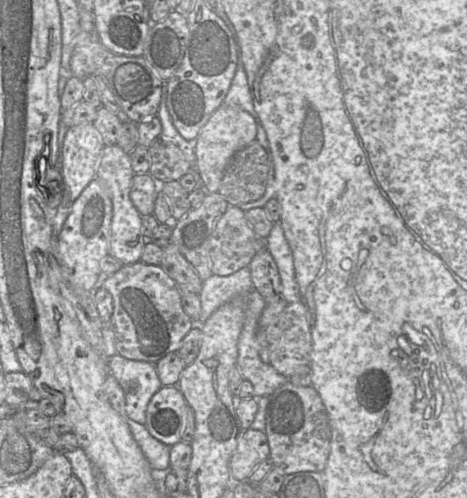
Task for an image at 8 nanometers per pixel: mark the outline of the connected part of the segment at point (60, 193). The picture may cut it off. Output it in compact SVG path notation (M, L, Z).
M40 157L36 162L36 172L36 184L44 202L52 208L57 208L66 192L60 162L49 164L45 157Z

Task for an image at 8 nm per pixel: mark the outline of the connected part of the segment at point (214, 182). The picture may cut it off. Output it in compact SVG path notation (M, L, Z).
M221 105L209 118L194 141L196 165L205 193L217 193L227 165L236 152L256 140L257 123L248 112Z

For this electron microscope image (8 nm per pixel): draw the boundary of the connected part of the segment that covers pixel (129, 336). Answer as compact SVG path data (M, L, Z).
M141 261L123 265L117 273L107 276L101 287L112 295L113 314L109 325L118 354L156 364L167 354L179 351L184 337L193 328L193 321L182 307L177 284L161 266Z

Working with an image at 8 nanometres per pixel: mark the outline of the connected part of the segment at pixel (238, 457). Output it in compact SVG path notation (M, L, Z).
M245 429L230 459L232 479L247 481L253 470L268 458L270 458L270 447L265 431Z

